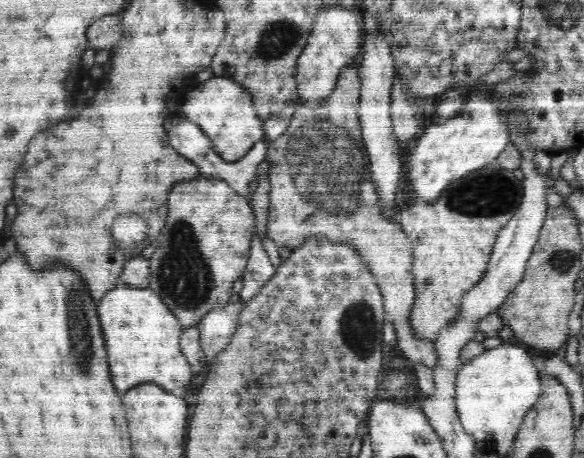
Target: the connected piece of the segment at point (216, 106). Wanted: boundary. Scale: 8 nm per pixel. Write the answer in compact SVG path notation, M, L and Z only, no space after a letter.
M213 77L203 82L188 93L180 110L174 114L182 119L194 122L201 128L201 131L212 141L213 149L222 157L223 161L235 163L249 152L255 142L262 140L263 121L257 116L251 94L243 89L241 85L225 77Z

